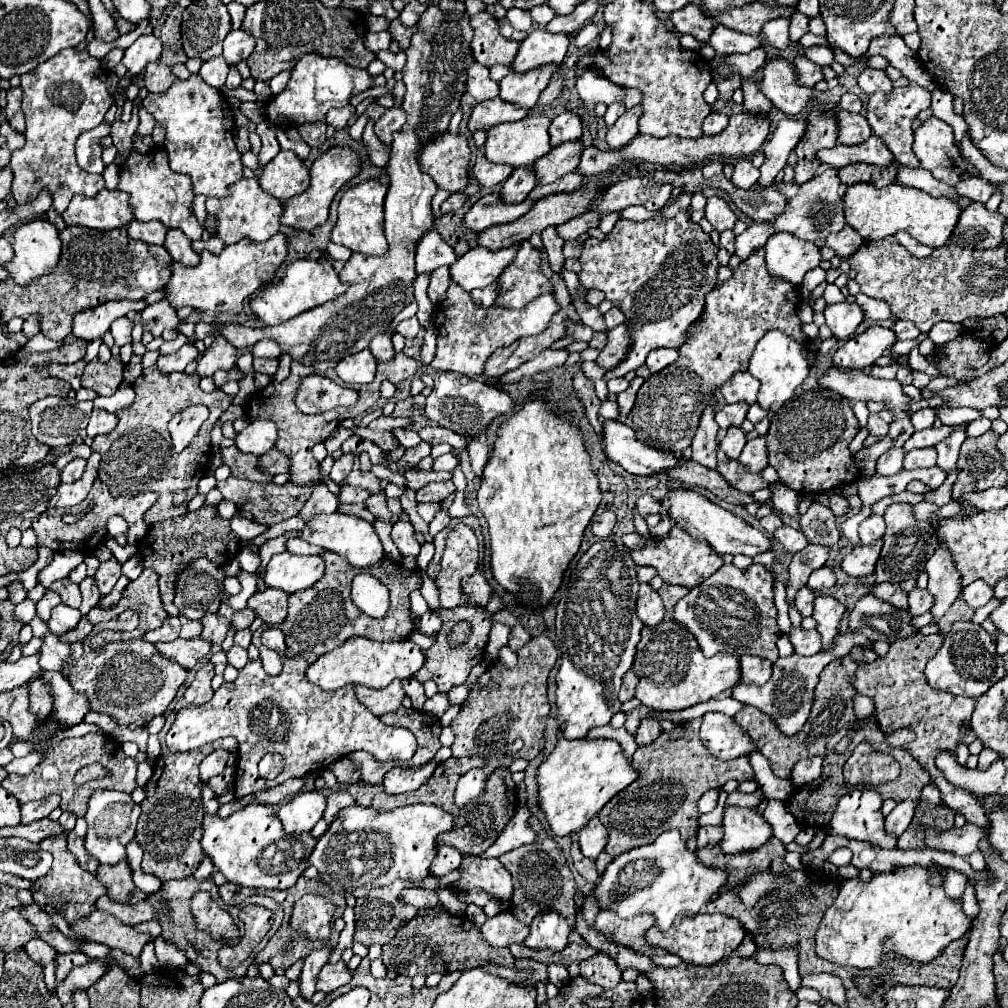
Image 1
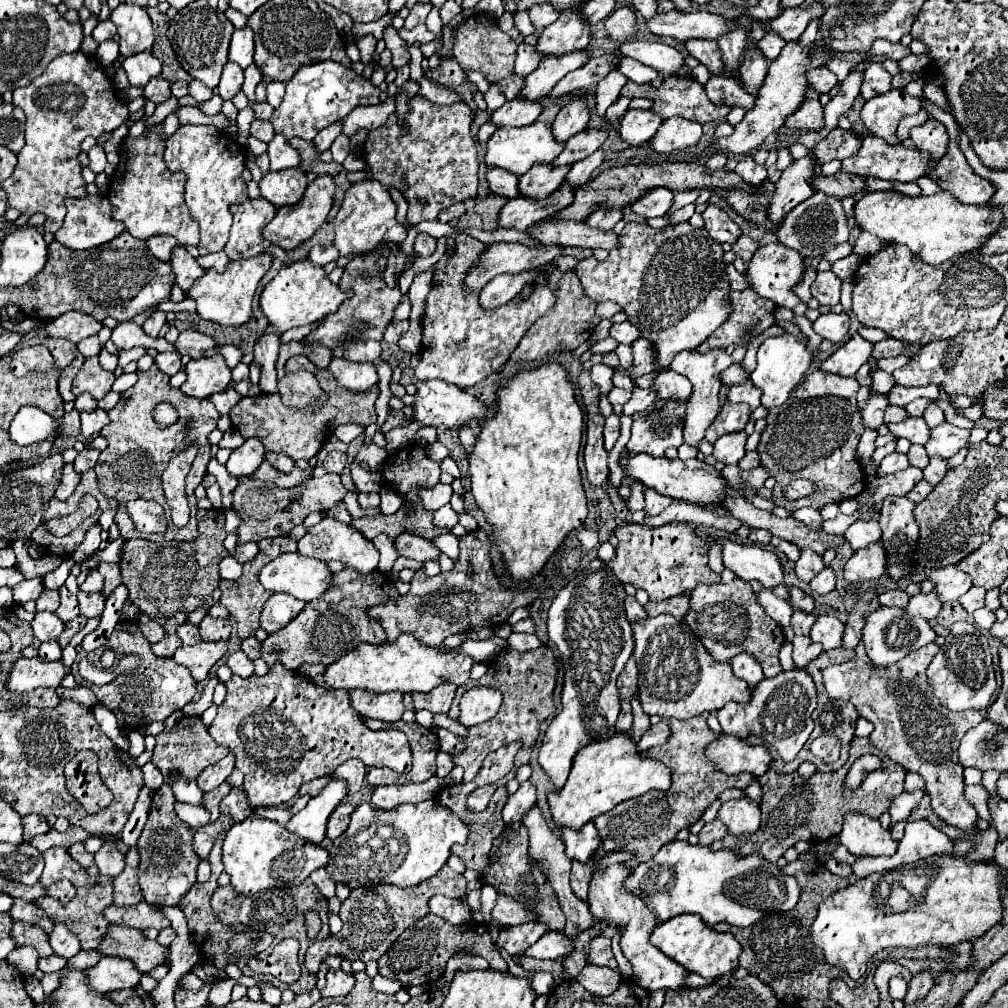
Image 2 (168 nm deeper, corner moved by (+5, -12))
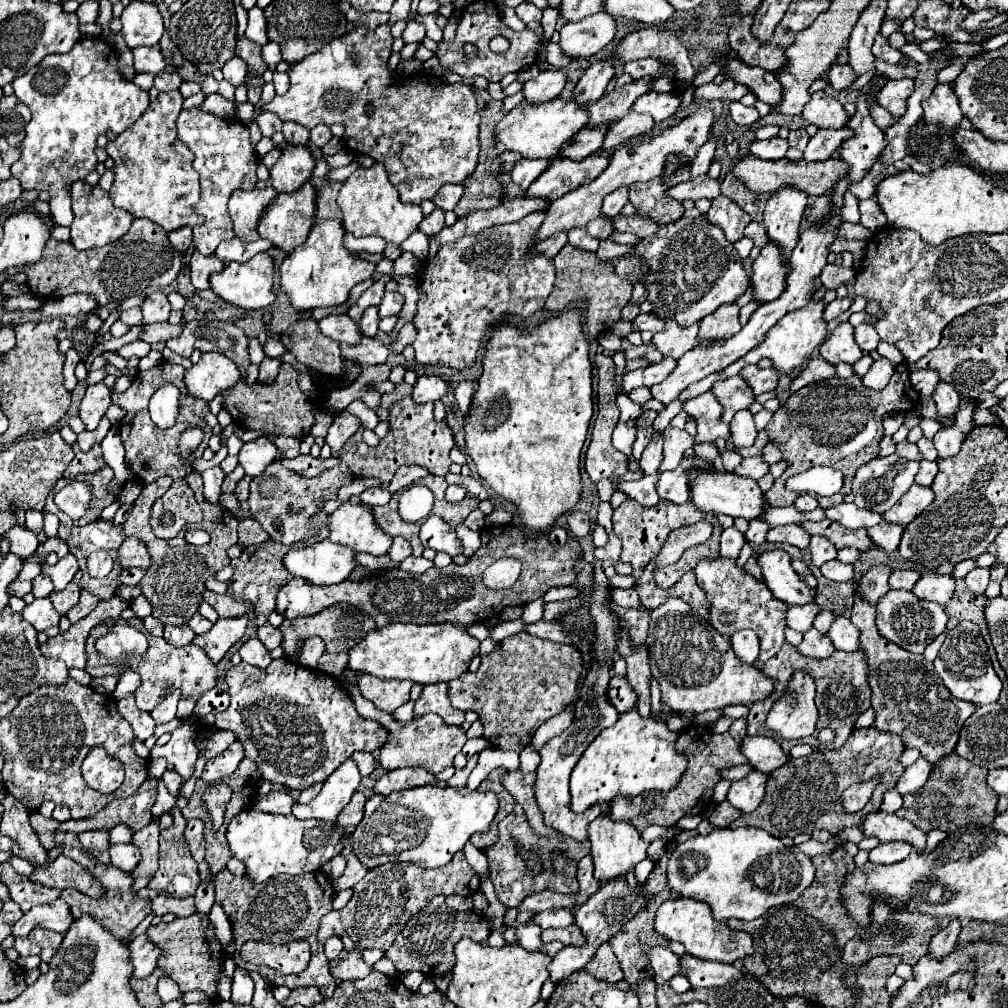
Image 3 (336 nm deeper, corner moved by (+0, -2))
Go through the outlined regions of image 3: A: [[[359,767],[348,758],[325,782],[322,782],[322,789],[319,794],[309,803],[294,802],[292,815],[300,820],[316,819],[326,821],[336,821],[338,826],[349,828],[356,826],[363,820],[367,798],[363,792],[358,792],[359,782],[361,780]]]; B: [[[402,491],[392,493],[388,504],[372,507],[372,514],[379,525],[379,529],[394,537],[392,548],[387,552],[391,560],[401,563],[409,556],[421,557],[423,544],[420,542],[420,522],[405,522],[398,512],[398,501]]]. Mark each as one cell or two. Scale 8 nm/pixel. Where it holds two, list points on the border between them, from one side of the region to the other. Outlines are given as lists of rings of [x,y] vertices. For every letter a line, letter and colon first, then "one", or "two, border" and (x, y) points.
A: two, border (356, 790), (340, 810), (336, 820)
B: two, border (394, 537), (401, 536), (404, 538), (411, 546), (412, 555)

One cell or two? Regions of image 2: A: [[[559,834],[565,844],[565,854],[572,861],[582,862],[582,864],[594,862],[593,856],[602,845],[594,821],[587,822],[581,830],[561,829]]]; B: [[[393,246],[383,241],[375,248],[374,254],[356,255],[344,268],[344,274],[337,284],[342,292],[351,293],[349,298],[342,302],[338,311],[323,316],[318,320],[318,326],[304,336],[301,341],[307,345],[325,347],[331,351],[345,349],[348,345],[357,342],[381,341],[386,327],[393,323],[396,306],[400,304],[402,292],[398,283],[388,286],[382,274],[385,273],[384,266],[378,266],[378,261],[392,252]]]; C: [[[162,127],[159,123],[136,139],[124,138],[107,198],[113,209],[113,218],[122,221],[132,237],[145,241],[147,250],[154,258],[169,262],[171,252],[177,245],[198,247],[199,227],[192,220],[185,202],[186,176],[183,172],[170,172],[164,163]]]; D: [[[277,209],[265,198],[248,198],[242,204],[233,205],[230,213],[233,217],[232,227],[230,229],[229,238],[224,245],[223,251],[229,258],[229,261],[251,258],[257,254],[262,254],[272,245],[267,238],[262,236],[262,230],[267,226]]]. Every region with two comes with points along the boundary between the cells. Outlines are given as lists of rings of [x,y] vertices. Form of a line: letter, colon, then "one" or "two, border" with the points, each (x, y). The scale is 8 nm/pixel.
A: one
B: one
C: two, border (145, 241), (152, 235), (166, 234), (171, 235), (179, 244)
D: one

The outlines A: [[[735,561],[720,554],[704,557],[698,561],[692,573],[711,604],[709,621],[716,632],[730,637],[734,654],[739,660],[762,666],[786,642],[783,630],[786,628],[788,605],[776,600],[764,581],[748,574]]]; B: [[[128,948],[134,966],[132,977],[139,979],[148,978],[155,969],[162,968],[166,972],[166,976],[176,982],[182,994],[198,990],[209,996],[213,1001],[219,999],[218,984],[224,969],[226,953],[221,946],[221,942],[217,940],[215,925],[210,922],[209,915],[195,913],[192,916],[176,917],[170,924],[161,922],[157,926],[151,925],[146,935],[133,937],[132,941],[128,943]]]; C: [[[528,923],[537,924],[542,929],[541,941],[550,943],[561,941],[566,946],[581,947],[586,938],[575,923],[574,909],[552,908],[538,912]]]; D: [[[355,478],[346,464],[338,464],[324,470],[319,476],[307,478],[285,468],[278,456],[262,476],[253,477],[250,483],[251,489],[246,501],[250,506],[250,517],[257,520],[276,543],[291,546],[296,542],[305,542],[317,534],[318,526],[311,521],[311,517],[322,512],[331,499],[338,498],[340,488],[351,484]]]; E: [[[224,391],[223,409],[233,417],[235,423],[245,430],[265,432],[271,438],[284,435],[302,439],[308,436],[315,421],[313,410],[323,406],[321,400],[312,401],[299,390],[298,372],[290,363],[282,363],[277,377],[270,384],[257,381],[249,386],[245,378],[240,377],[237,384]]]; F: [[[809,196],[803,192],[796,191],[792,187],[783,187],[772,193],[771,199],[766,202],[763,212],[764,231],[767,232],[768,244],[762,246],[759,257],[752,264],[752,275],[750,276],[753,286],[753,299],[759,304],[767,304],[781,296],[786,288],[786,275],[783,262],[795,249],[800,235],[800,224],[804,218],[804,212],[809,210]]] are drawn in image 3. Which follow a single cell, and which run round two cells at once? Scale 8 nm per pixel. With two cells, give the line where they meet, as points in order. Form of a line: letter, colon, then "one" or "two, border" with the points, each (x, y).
A: two, border (730, 637), (737, 629), (750, 629), (758, 640), (757, 664)
B: two, border (146, 935), (161, 949), (161, 954), (157, 961), (158, 967)
C: two, border (574, 923), (560, 928), (545, 928), (542, 930)
D: one
E: one
F: two, border (768, 242), (773, 242), (786, 258)

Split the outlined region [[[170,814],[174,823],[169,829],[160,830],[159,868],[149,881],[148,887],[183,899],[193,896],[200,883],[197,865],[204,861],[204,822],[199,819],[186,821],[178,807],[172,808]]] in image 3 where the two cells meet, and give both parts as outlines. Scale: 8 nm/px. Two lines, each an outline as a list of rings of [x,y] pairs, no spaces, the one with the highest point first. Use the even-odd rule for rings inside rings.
[[[174,807],[170,810],[170,814],[174,818],[174,823],[169,829],[160,830],[159,868],[149,881],[148,887],[167,892],[174,898],[183,899],[193,896],[199,886],[198,863],[191,856],[187,842],[185,842],[184,832],[185,827],[187,827],[187,821],[182,815],[182,810]]]
[[[199,819],[188,820],[184,838],[193,859],[197,863],[204,861],[204,822]]]

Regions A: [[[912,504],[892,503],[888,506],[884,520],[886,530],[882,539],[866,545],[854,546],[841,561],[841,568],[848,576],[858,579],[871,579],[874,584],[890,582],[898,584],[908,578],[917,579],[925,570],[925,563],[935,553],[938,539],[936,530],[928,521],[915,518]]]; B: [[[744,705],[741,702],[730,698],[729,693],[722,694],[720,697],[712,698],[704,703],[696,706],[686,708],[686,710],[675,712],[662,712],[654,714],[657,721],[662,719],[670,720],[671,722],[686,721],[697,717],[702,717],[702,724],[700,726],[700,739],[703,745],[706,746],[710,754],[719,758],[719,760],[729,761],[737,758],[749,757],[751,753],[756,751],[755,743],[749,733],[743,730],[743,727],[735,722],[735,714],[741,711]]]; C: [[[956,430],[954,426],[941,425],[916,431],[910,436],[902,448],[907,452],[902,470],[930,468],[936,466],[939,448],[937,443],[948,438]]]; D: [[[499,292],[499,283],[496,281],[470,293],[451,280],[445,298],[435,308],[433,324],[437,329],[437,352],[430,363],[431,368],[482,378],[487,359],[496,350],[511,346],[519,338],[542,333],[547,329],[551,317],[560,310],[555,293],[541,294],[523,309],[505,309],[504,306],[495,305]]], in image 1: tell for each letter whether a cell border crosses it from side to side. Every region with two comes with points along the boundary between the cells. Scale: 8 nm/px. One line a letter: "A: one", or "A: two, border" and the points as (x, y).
A: two, border (882, 539), (883, 542), (872, 578)
B: two, border (701, 716), (709, 711), (718, 711), (733, 717)
C: two, border (936, 447), (915, 448), (907, 452)
D: two, border (470, 293), (471, 299), (477, 305), (485, 307), (494, 305)

